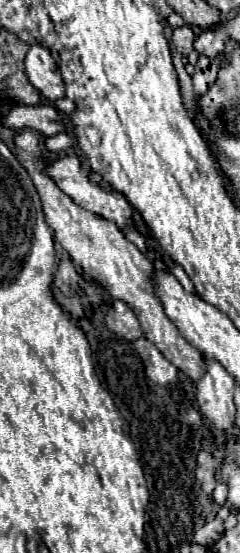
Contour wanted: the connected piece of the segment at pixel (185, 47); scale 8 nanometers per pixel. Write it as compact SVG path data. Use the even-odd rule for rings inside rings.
M181 26L173 30L173 44L181 56L189 56L189 52L193 52L193 42L195 42L195 34L189 26Z

